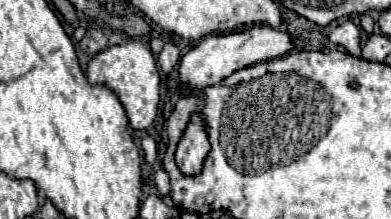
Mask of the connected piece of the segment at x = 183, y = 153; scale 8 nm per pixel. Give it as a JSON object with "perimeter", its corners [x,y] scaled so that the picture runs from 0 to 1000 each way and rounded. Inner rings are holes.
{"perimeter":[[[494,511],[458,639],[448,740],[473,804],[504,804],[514,795],[529,712],[535,712],[535,621],[524,584],[524,539],[514,511]]]}

